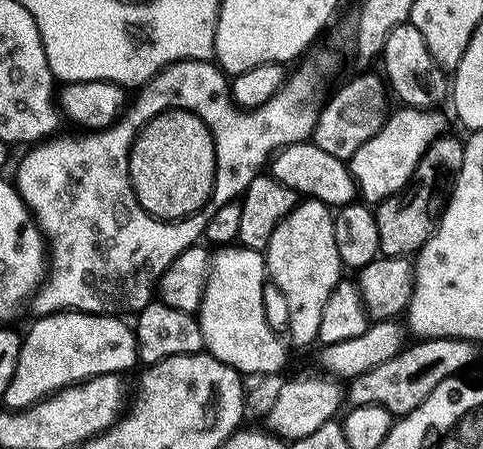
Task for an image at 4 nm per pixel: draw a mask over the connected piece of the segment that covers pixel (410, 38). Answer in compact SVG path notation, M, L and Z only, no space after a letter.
M410 21L403 23L389 37L383 46L381 64L382 74L389 84L390 90L400 99L407 109L435 109L449 99L449 75L439 62L429 53L429 45L425 45L425 37L421 37L421 29L417 29Z

